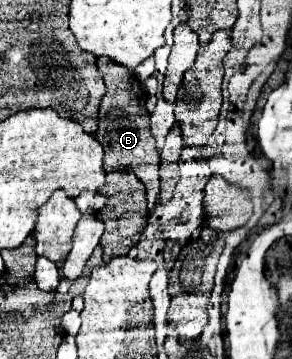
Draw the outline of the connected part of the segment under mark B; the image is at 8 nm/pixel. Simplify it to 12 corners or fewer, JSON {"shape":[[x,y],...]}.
{"shape":[[109,57],[95,139],[105,169],[131,169],[159,195],[145,91]]}

